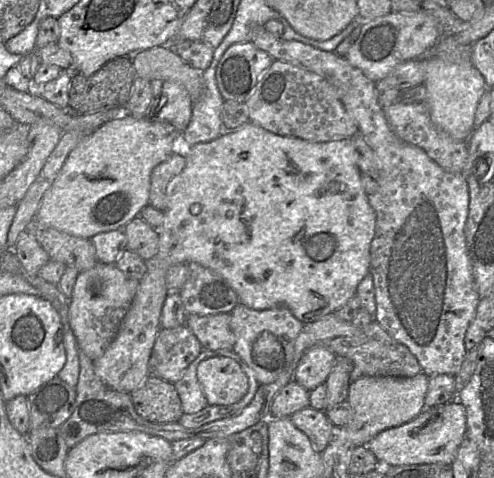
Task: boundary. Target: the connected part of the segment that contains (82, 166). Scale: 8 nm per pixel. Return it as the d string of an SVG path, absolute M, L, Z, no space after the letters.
M131 115L84 134L44 192L34 220L82 238L124 227L148 204L151 172L178 149L181 135L169 123Z

